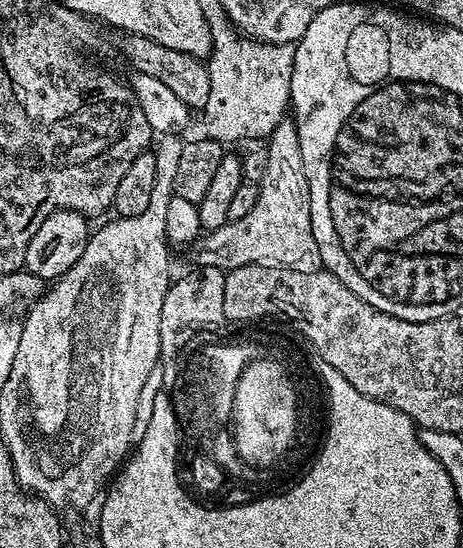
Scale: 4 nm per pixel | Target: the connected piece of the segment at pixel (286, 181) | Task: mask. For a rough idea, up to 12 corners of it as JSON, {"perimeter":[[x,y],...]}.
{"perimeter":[[281,120],[244,218],[200,237],[196,263],[322,267],[299,134]]}

